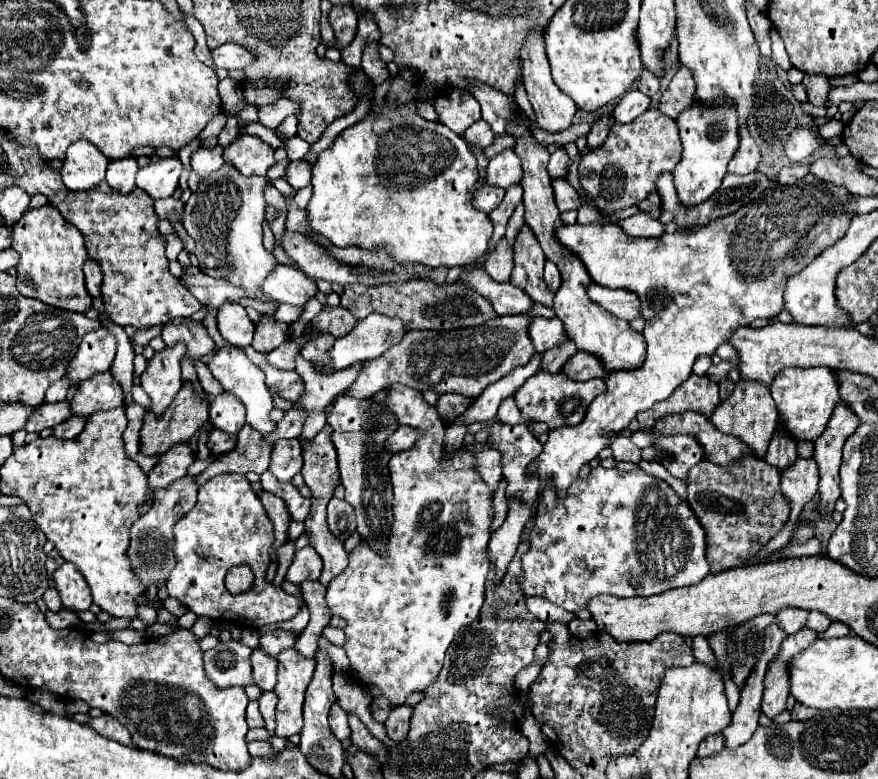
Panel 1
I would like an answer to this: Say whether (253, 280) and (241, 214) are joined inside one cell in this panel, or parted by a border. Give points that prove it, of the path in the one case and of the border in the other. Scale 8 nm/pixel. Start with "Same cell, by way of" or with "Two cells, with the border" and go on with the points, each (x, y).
Same cell, by way of (245, 259)

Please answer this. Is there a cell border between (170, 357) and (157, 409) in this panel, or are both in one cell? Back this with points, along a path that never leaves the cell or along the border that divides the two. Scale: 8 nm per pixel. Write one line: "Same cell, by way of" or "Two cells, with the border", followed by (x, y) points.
Same cell, by way of (162, 383)

